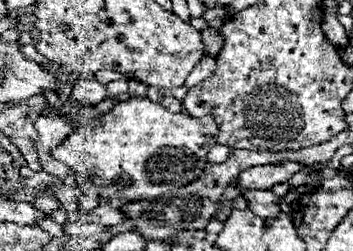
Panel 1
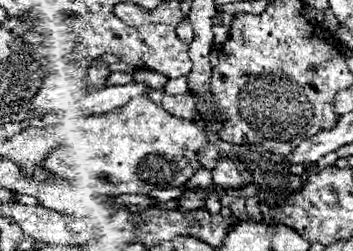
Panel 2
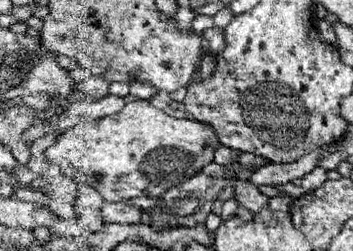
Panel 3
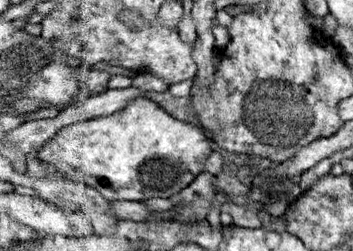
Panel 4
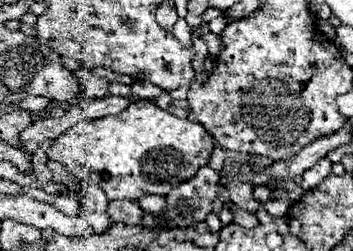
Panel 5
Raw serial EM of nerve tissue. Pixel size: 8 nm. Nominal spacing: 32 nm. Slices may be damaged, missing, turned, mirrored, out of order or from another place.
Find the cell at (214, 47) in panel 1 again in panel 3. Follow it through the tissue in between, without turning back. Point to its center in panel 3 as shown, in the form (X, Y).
(217, 44)

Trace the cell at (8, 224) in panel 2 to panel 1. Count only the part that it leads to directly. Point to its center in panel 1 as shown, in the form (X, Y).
(8, 240)

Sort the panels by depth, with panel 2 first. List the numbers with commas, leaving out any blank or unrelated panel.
2, 4, 5, 3, 1

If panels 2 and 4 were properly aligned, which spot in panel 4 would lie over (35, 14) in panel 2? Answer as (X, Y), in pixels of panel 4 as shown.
(34, 4)

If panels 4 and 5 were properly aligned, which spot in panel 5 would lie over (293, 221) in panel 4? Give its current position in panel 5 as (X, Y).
(295, 221)

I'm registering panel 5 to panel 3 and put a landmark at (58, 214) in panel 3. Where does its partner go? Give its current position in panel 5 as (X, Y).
(65, 212)

